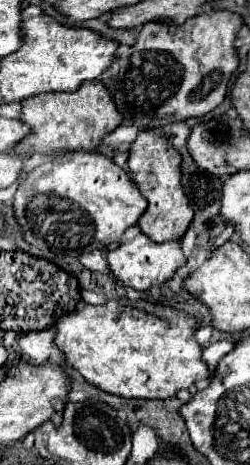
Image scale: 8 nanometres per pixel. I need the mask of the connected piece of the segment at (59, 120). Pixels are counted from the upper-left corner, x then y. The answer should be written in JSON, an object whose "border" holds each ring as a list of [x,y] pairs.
{"border":[[[87,81],[73,93],[41,93],[23,101],[21,121],[31,125],[33,135],[27,137],[23,149],[27,153],[35,151],[53,151],[53,149],[97,149],[103,141],[105,133],[117,129],[123,121],[121,111],[115,101],[111,101],[111,93],[101,81]]]}

